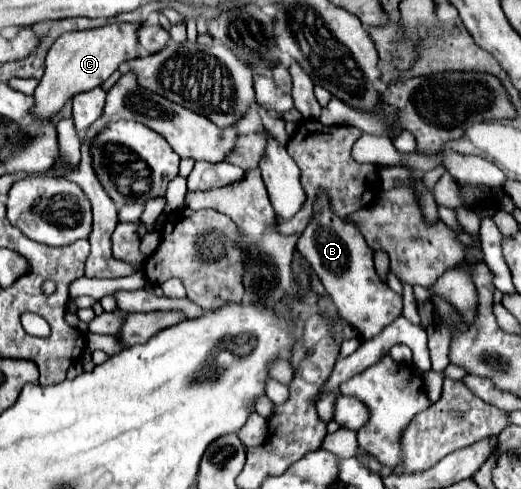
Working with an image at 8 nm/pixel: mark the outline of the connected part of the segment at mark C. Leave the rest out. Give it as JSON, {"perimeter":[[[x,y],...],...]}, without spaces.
{"perimeter":[[[113,22],[105,24],[95,30],[81,30],[81,32],[67,32],[55,40],[51,46],[47,60],[45,60],[45,74],[35,90],[35,108],[33,112],[49,118],[51,114],[59,112],[63,104],[79,92],[93,90],[101,86],[121,62],[137,58],[137,30],[139,24],[129,22]]]}

